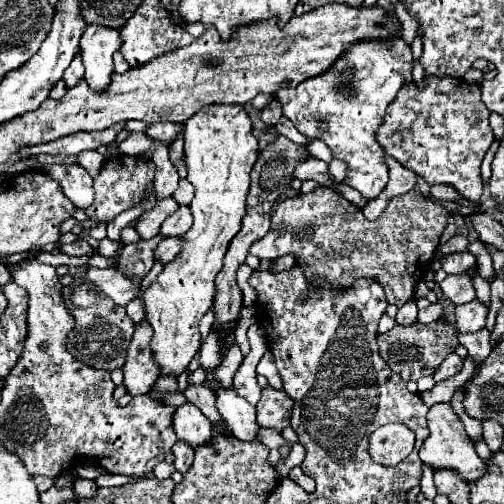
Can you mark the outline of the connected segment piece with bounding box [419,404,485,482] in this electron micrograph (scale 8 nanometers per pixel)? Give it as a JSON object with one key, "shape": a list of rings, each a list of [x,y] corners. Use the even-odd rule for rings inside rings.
{"shape":[[[435,404],[431,406],[429,414],[427,414],[427,424],[429,424],[429,438],[425,440],[425,444],[421,446],[419,458],[431,466],[433,470],[457,470],[461,474],[463,480],[471,482],[477,480],[477,476],[481,476],[481,472],[485,472],[485,464],[483,460],[477,456],[459,416],[453,412],[453,408],[449,404]]]}

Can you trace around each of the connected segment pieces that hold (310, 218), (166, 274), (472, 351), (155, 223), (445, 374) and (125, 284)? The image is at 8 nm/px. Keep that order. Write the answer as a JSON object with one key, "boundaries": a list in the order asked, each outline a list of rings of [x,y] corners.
{"boundaries":[[[[317,187],[306,195],[296,195],[278,205],[278,209],[272,212],[269,232],[253,244],[251,254],[255,254],[259,260],[275,260],[279,256],[293,254],[295,262],[303,268],[303,274],[307,274],[309,284],[315,286],[317,290],[351,288],[357,278],[375,280],[377,284],[383,286],[387,302],[401,308],[403,304],[413,300],[417,282],[431,270],[431,260],[435,256],[447,220],[449,212],[439,202],[423,198],[415,190],[391,198],[381,216],[371,222],[363,216],[363,212],[357,206],[341,198],[335,190],[329,187]]],[[[243,106],[201,108],[185,122],[187,180],[195,188],[191,200],[193,226],[183,236],[181,252],[169,262],[153,284],[143,292],[141,302],[145,318],[153,328],[151,352],[161,376],[181,376],[201,348],[199,320],[211,308],[215,298],[215,276],[223,268],[223,256],[231,238],[241,230],[245,216],[245,198],[249,192],[249,172],[257,162],[257,140],[251,132],[251,120]]],[[[483,328],[481,332],[471,332],[471,334],[459,334],[459,342],[469,350],[469,358],[479,366],[487,360],[489,352],[493,350],[491,346],[491,338],[489,338],[489,330]]],[[[165,198],[161,200],[153,210],[149,212],[143,212],[135,224],[135,230],[137,234],[141,236],[141,240],[149,240],[149,238],[155,238],[159,234],[159,228],[161,224],[179,208],[179,204],[173,200],[173,198]]],[[[457,354],[447,356],[447,358],[441,362],[441,366],[437,368],[437,372],[433,374],[433,380],[435,380],[435,382],[441,382],[441,380],[451,378],[451,376],[455,376],[455,374],[461,370],[461,366],[463,366],[463,360],[461,360]]],[[[89,268],[85,278],[87,278],[87,282],[95,284],[103,294],[107,294],[119,306],[127,306],[127,302],[135,300],[139,296],[139,290],[141,290],[141,284],[131,282],[117,268],[105,268],[105,270]]]]}

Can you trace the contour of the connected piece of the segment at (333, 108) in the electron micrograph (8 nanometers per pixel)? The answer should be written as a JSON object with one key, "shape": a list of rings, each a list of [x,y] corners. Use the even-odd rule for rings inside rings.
{"shape":[[[403,38],[389,42],[363,42],[355,44],[329,72],[305,80],[297,88],[281,88],[275,98],[281,104],[283,116],[295,124],[295,128],[309,140],[323,140],[333,158],[347,164],[343,184],[361,192],[363,198],[371,200],[387,184],[385,150],[377,142],[377,130],[383,124],[387,106],[393,102],[397,92],[411,82],[413,56],[411,48]]]}

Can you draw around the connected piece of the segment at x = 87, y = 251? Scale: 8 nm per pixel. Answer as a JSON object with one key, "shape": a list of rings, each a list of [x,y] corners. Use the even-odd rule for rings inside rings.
{"shape":[[[79,238],[79,240],[71,242],[71,244],[65,244],[65,246],[61,246],[59,250],[61,250],[63,254],[67,254],[67,256],[91,256],[91,254],[93,254],[91,244],[89,244],[87,240],[83,240],[83,238]]]}

